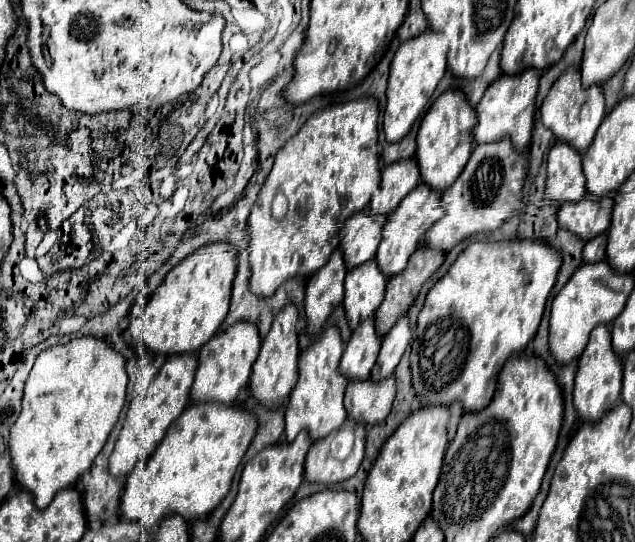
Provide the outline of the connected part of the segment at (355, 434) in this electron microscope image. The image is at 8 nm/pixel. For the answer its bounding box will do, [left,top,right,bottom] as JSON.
[303,420,365,484]

